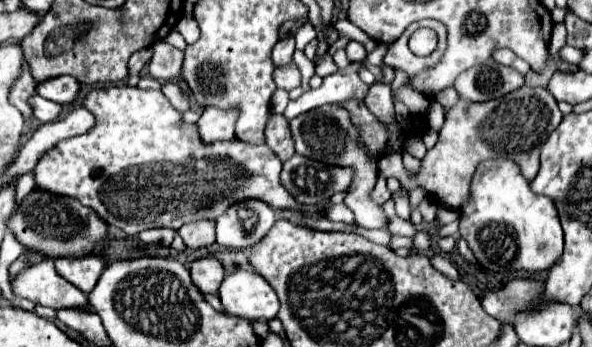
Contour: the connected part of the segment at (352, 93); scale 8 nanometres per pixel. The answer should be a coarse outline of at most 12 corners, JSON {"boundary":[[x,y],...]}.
{"boundary":[[357,62],[323,78],[315,90],[291,100],[287,120],[331,102],[363,100],[369,86]]}

